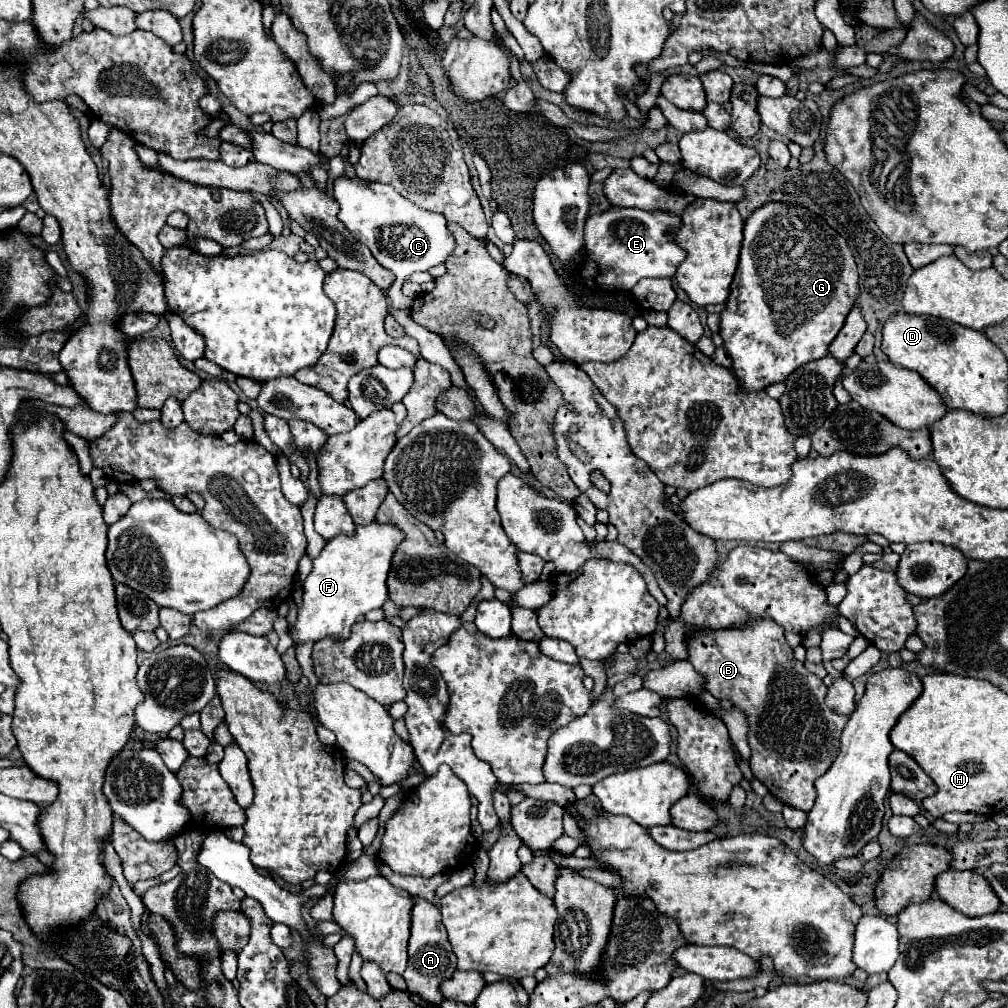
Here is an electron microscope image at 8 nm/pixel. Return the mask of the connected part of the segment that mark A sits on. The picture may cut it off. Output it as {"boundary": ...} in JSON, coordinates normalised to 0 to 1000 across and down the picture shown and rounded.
{"boundary":[[[413,891],[409,903],[409,929],[405,937],[405,960],[399,966],[405,976],[405,984],[415,986],[427,996],[438,996],[440,988],[437,984],[437,976],[444,972],[450,966],[450,962],[452,962],[452,948],[448,944],[448,938],[444,937],[437,903],[431,897],[423,895],[421,891]]]}

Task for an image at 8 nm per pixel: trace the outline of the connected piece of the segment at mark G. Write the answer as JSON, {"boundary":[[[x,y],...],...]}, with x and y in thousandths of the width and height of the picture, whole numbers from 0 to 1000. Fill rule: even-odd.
{"boundary":[[[770,200],[770,202],[760,202],[760,204],[752,206],[740,218],[736,250],[734,250],[734,262],[732,262],[732,268],[730,268],[730,274],[728,274],[728,280],[726,280],[724,288],[726,290],[722,294],[720,308],[714,312],[714,333],[718,337],[718,345],[722,347],[722,351],[726,355],[726,371],[730,373],[730,377],[734,381],[734,389],[754,389],[754,387],[758,387],[764,381],[778,379],[790,365],[798,363],[800,359],[813,357],[815,353],[821,351],[821,341],[829,335],[829,331],[833,329],[833,325],[835,325],[835,321],[837,321],[837,317],[841,313],[841,310],[845,308],[845,304],[849,300],[849,294],[851,294],[851,268],[849,268],[849,260],[845,256],[845,250],[843,250],[839,238],[831,230],[827,230],[813,214],[806,212],[802,206]],[[728,290],[732,290],[732,294],[730,294],[732,296],[732,308],[728,308],[724,304],[726,302],[724,296],[728,294]]]}

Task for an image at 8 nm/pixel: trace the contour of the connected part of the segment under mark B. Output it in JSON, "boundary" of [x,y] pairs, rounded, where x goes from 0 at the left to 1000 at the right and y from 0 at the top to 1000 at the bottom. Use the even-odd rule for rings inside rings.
{"boundary":[[[746,613],[738,621],[724,621],[718,625],[687,625],[683,631],[683,655],[688,665],[698,671],[700,685],[712,694],[724,694],[742,714],[742,740],[746,744],[744,762],[748,770],[782,800],[802,806],[810,794],[808,774],[815,770],[833,742],[833,726],[839,720],[841,710],[833,710],[817,698],[817,677],[802,667],[796,657],[786,649],[778,633],[778,623],[762,613]]]}

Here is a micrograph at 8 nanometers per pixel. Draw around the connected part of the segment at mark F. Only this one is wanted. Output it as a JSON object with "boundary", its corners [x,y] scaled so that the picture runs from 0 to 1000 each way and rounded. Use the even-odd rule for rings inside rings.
{"boundary":[[[369,520],[353,522],[351,532],[333,532],[323,538],[317,552],[312,556],[312,563],[302,577],[302,595],[296,607],[296,615],[288,621],[292,637],[315,637],[319,633],[345,633],[347,621],[361,613],[363,607],[379,603],[385,595],[383,573],[389,562],[389,552],[395,540],[401,536],[401,528],[393,520]]]}

